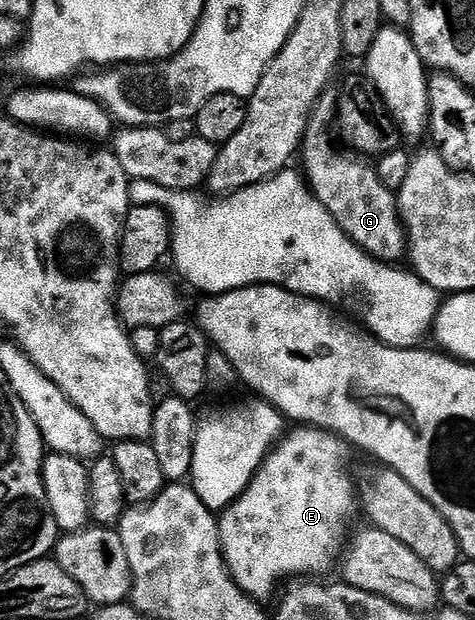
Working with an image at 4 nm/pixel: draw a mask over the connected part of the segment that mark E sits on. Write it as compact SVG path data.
M297 425L292 428L278 442L277 446L269 452L269 456L263 461L263 465L255 473L255 477L251 481L251 485L247 485L247 489L236 501L226 509L220 512L217 528L221 534L221 552L225 558L225 567L229 571L229 579L239 585L239 589L243 589L243 593L247 593L251 598L258 601L266 601L278 594L279 588L286 581L292 580L294 577L321 577L324 571L329 571L338 566L339 560L343 555L343 548L347 543L347 534L345 535L345 522L356 512L359 507L359 495L355 490L355 483L349 480L349 475L345 470L349 467L349 451L350 444L344 439L340 439L338 435L333 435L329 431L320 431L318 427L307 427Z

